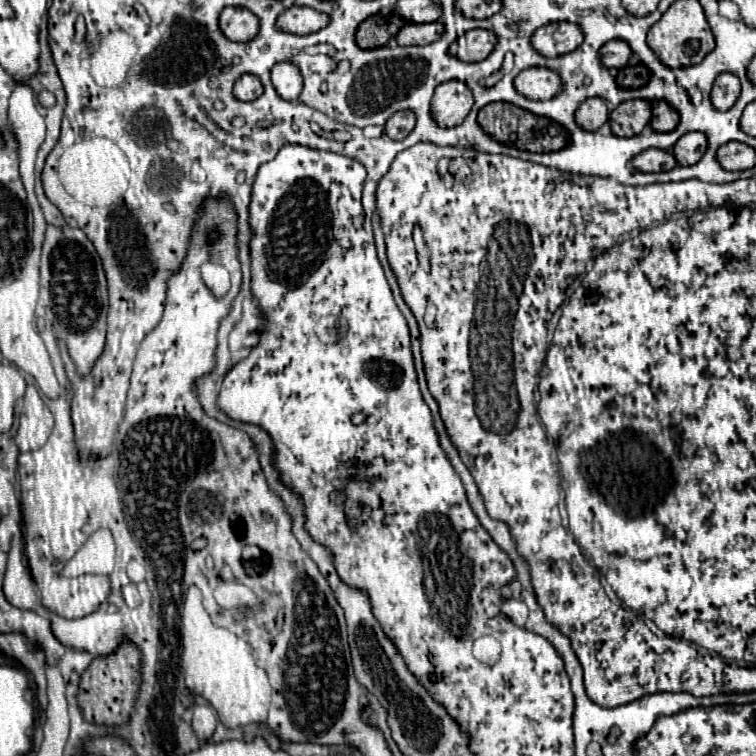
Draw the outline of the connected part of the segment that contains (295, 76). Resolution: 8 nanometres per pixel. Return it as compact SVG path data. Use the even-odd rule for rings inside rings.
M277 64L273 70L271 70L271 82L277 90L277 94L283 98L283 100L297 100L301 90L303 90L303 80L301 80L301 72L295 64Z

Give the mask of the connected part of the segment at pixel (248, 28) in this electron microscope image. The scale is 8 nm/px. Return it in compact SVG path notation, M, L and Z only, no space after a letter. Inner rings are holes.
M229 6L219 16L219 28L233 42L249 42L253 36L257 36L259 24L257 16L253 16L253 12L247 8Z

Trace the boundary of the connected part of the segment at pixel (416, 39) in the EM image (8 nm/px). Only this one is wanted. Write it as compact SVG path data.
M439 22L431 24L405 24L401 32L397 32L395 42L399 46L423 46L435 42L443 34L443 28Z

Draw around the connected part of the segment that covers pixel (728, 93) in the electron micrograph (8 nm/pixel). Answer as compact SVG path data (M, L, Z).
M733 74L717 76L717 80L713 82L713 90L711 90L713 108L719 112L729 110L735 104L735 100L739 98L739 92L741 92L741 84L739 84L737 76L733 76Z

